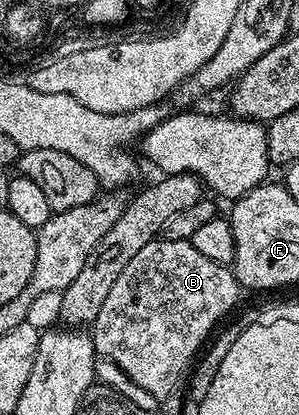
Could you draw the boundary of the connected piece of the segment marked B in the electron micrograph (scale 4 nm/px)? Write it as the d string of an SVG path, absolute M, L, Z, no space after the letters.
M160 237L149 241L149 245L121 269L121 277L113 281L113 289L109 289L109 297L105 297L89 334L102 358L115 363L134 383L141 385L141 389L166 397L179 382L184 382L193 360L208 342L207 334L216 330L215 322L234 305L239 294L241 288L230 266L197 253L188 240L169 241Z

